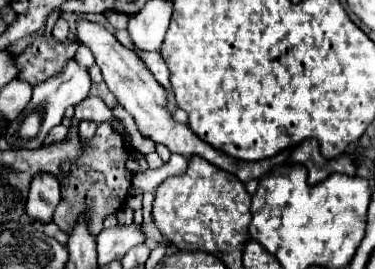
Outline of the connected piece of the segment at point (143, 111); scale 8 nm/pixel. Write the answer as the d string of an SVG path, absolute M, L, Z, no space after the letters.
M77 21L77 33L79 33L79 43L87 45L93 55L97 65L103 71L105 83L109 87L109 91L117 97L117 101L133 115L139 131L143 137L153 139L155 143L163 143L165 147L169 147L171 153L183 155L187 159L191 159L193 155L205 157L209 163L221 167L223 171L229 171L233 175L237 175L243 183L255 179L255 163L251 161L241 161L241 159L233 159L217 149L213 149L209 143L205 143L203 139L199 139L187 125L177 123L173 119L173 115L167 111L167 93L165 89L157 83L157 79L153 77L153 73L145 67L145 63L127 47L123 47L115 35L111 31L107 31L103 25L99 23L91 23L91 21Z

